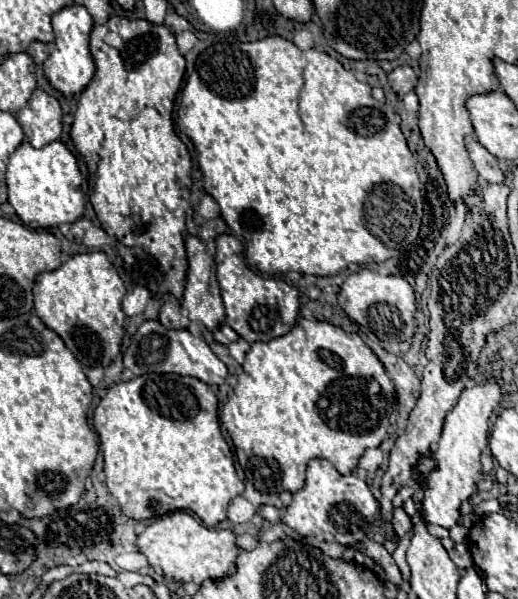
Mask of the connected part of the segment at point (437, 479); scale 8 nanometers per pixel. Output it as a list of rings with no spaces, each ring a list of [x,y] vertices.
[[[496,377],[476,383],[470,389],[464,389],[456,407],[448,413],[448,419],[444,421],[444,431],[436,447],[436,459],[438,467],[428,475],[426,487],[424,487],[424,519],[428,523],[438,523],[446,529],[458,523],[460,519],[460,505],[462,499],[470,499],[478,493],[478,483],[482,481],[482,465],[480,465],[480,453],[488,445],[488,417],[494,411],[494,407],[502,399],[502,387]]]

